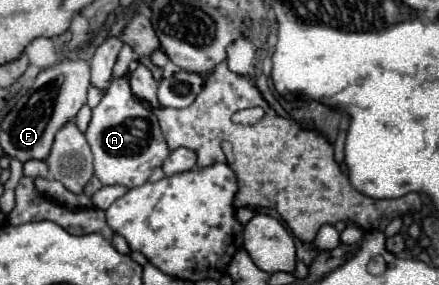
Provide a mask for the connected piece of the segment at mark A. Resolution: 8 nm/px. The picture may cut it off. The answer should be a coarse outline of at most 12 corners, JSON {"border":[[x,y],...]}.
{"border":[[114,79],[86,135],[104,185],[140,187],[170,153]]}

